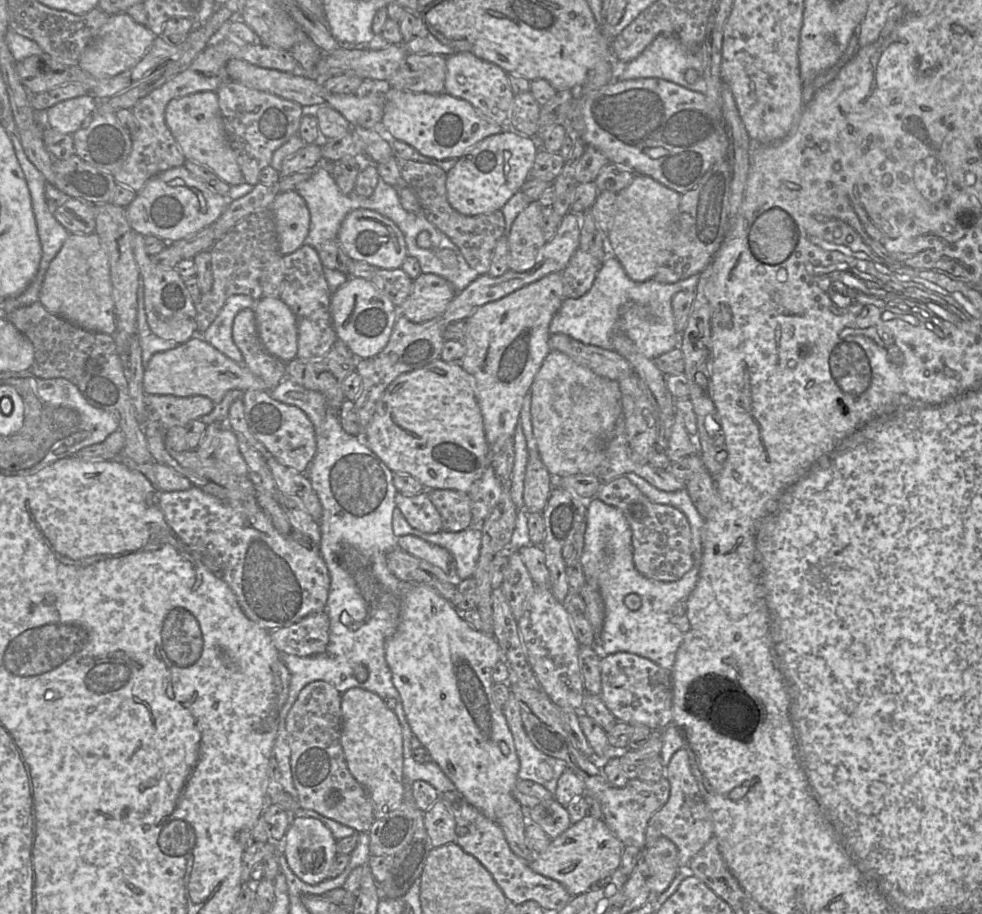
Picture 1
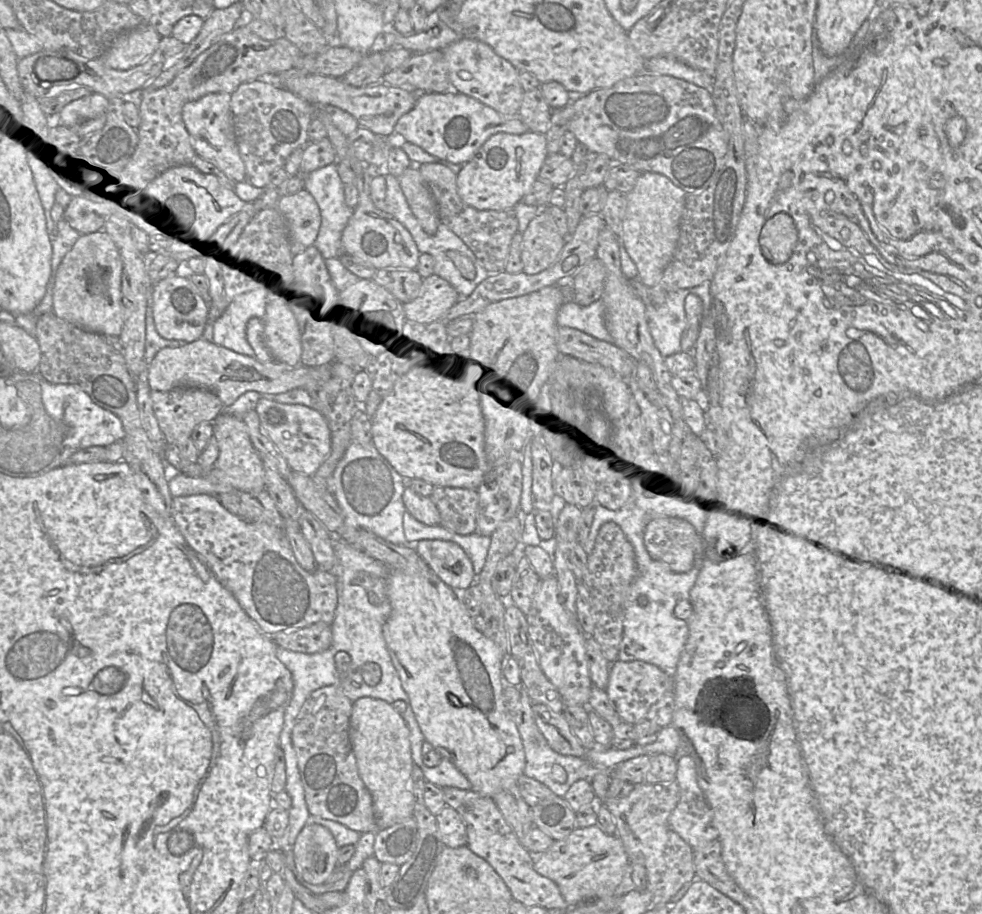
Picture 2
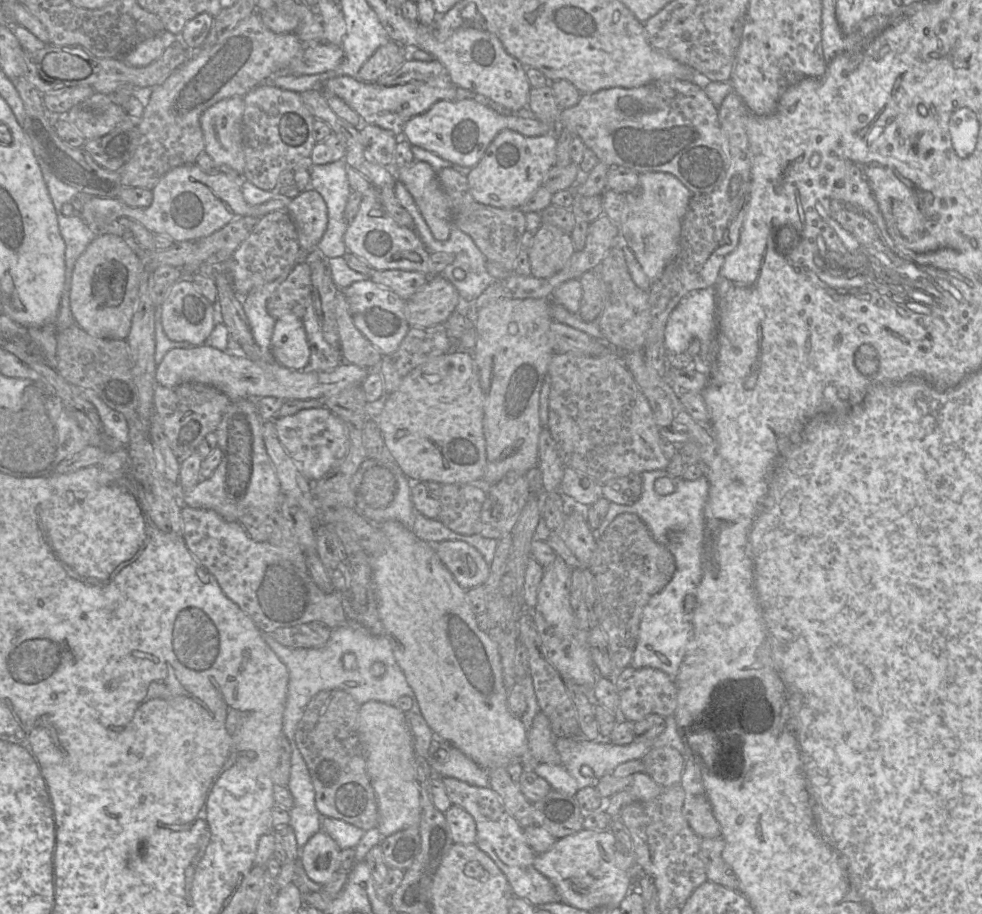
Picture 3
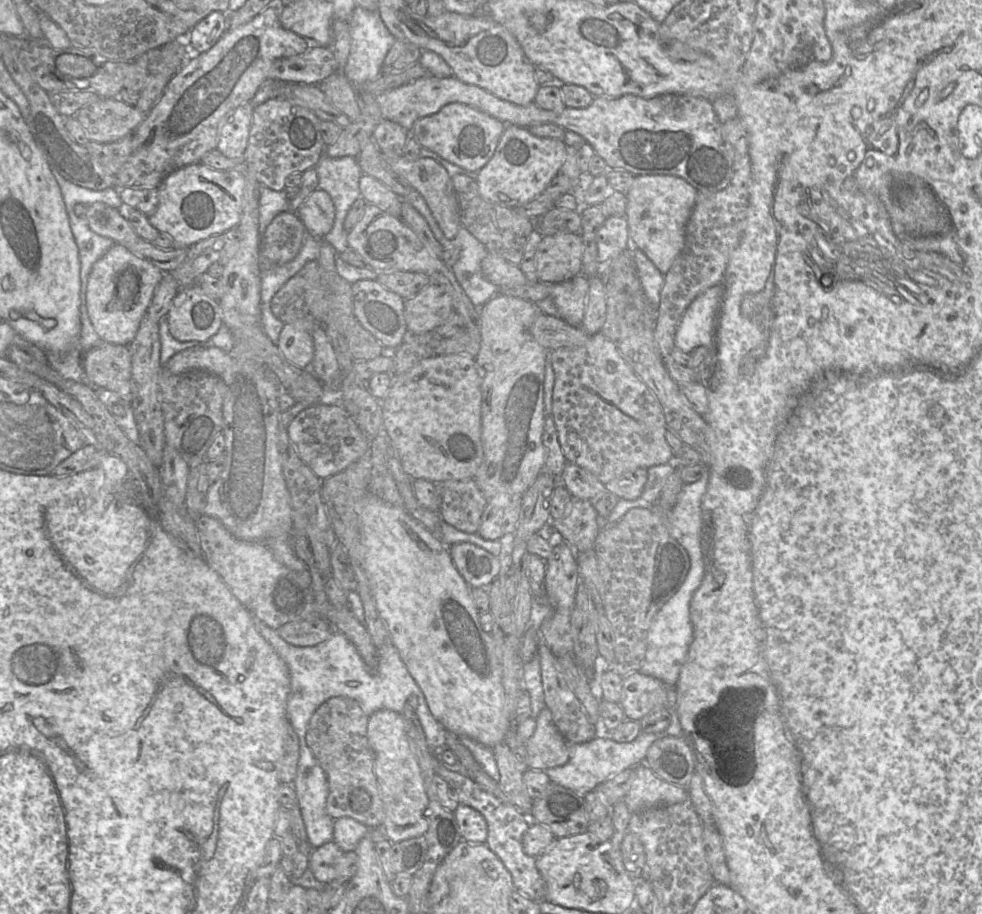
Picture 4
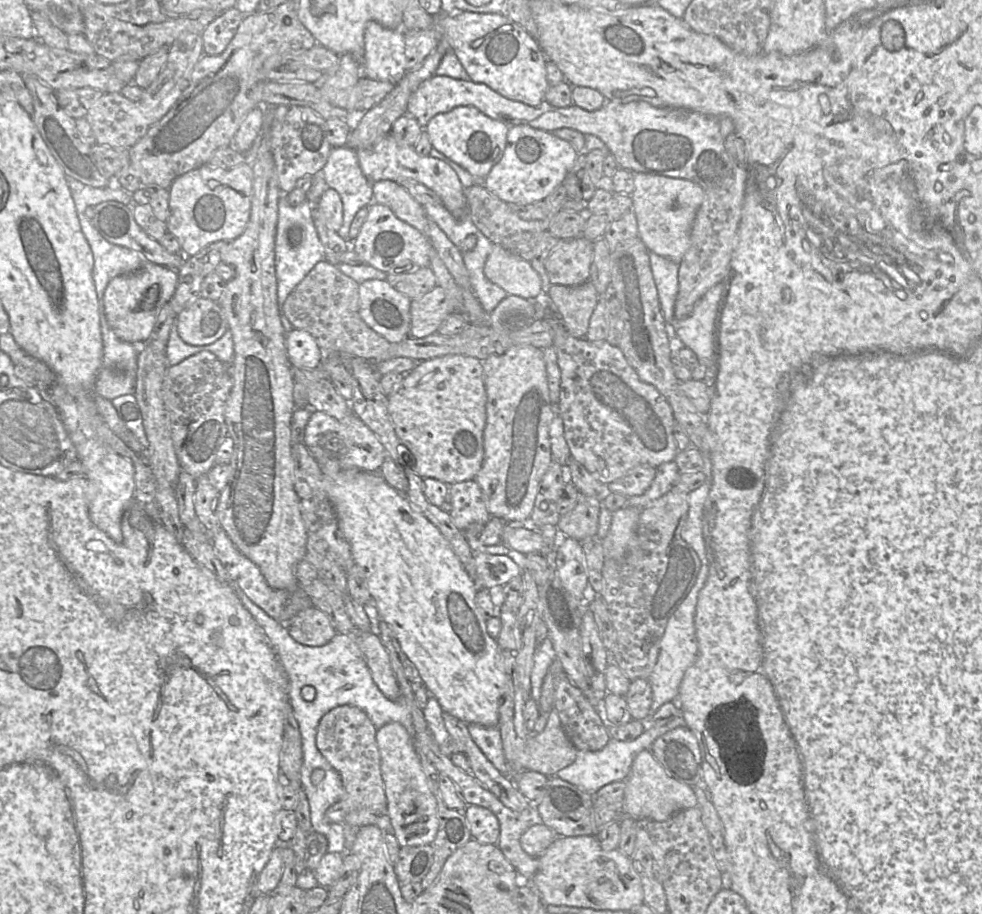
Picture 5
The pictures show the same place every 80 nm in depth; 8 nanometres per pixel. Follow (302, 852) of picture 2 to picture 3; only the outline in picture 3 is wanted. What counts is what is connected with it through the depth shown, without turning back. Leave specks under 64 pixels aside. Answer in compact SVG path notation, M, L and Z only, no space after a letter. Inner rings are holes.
M323 830L314 834L300 850L300 862L307 876L326 884L338 870L340 848Z

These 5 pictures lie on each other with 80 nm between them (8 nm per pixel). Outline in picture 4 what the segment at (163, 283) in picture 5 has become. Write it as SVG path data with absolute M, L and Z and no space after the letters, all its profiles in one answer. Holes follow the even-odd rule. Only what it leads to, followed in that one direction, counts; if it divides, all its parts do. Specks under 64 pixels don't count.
M117 243L94 263L87 281L85 308L95 332L102 341L130 344L164 274L159 268Z

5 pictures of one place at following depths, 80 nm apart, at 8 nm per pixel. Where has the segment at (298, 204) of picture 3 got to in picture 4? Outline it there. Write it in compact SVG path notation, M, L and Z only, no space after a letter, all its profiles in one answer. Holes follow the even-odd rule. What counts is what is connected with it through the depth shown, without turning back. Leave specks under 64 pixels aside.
M316 189L298 207L295 214L305 226L307 234L323 239L333 228L335 206L326 191Z

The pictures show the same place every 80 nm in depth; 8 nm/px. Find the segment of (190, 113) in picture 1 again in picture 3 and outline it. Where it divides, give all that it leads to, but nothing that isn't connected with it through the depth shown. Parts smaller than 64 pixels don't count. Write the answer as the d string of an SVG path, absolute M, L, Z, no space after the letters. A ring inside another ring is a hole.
M242 97L224 99L208 108L200 117L205 149L215 162L226 165L240 177L245 169L242 143Z

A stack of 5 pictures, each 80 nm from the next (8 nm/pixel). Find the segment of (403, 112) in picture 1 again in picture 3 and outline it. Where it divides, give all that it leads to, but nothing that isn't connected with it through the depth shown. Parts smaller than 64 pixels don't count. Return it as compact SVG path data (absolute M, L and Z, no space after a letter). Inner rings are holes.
M475 99L439 101L428 111L410 119L402 133L412 146L426 149L461 167L472 168L481 160L497 134L507 129L530 137L552 133L549 126L532 116L526 109L516 114L499 112Z

